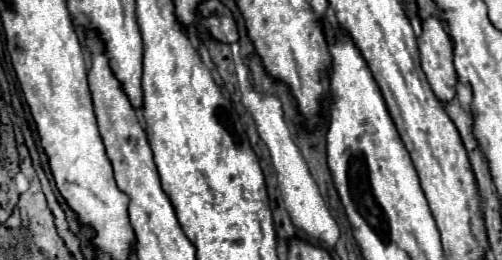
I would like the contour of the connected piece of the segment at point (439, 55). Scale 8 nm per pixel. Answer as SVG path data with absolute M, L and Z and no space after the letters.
M436 16L422 22L422 36L418 38L422 70L432 86L436 98L444 104L456 96L456 74L452 64L452 42Z

